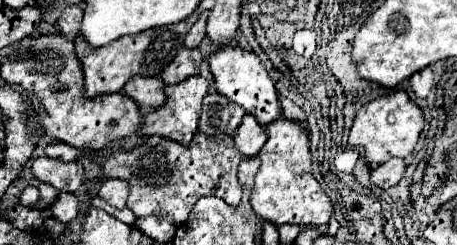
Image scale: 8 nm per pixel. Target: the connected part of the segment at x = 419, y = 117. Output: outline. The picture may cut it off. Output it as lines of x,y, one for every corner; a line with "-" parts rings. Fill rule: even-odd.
396,91
392,95
384,95
366,103
356,113
348,145
364,149
364,159
368,165
380,165
392,157
402,157
402,159
408,157
414,151
422,129
424,129
422,109
408,97
406,91

